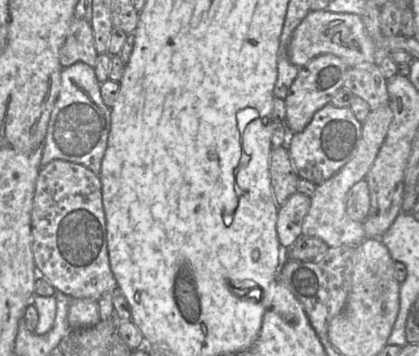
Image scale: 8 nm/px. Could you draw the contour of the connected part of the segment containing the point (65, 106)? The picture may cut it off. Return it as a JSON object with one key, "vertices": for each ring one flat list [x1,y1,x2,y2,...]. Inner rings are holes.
{"vertices":[[76,62,62,69,59,94,47,127,41,167,53,160,65,160,83,165,100,177,111,130,111,108,104,103,100,86,94,67]]}

